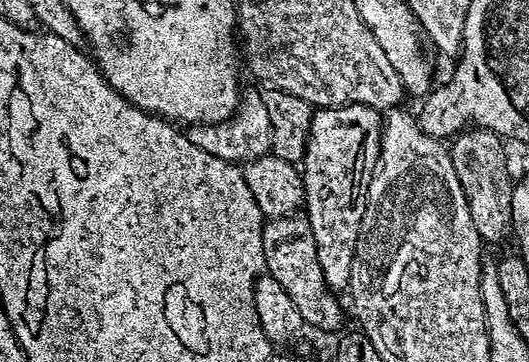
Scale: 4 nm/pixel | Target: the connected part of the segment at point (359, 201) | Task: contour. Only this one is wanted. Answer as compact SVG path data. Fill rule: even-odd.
M372 105L315 109L311 138L301 162L305 209L313 218L311 226L321 269L327 284L336 291L346 290L351 284L351 264L357 239L361 236L369 183L379 163L382 143L381 117Z

